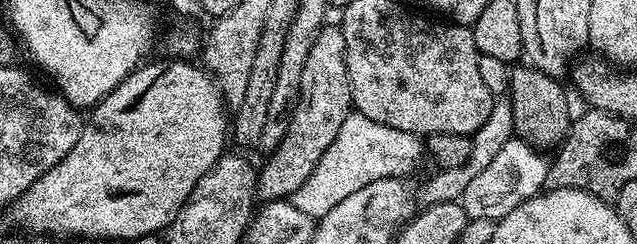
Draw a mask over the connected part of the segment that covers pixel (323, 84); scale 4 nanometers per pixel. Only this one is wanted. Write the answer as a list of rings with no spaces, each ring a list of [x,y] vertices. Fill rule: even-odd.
[[[324,26],[318,31],[312,50],[308,50],[308,62],[304,62],[300,94],[298,103],[294,105],[288,134],[284,134],[284,142],[277,151],[265,157],[266,165],[261,165],[256,192],[263,201],[285,200],[304,186],[320,158],[324,158],[324,150],[336,142],[336,134],[340,134],[344,118],[352,111],[344,34],[341,27],[330,27]]]

